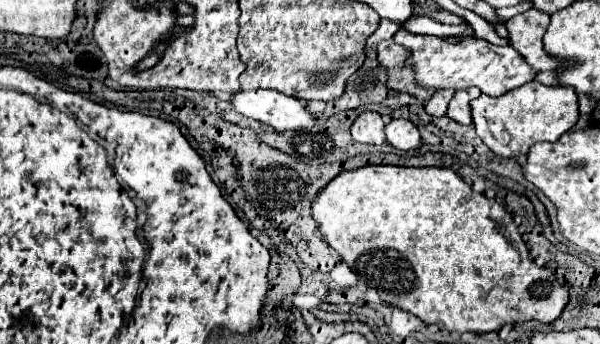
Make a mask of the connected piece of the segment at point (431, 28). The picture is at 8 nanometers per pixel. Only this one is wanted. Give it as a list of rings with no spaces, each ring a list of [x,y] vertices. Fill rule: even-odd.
[[[410,17],[404,23],[406,29],[414,31],[414,33],[422,33],[422,35],[474,35],[474,31],[470,31],[468,27],[450,27],[450,25],[442,25],[430,17]]]

